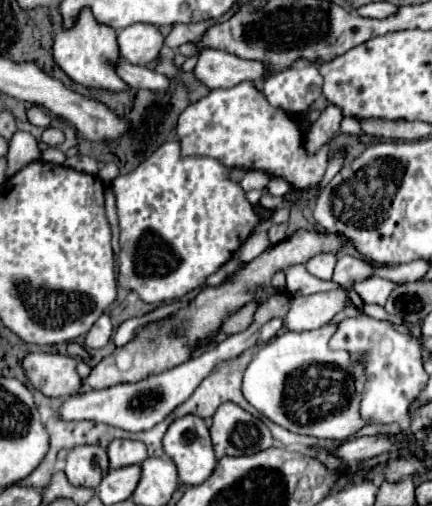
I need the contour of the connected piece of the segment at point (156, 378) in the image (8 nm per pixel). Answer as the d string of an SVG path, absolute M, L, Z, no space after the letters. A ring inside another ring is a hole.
M274 293L274 295L268 297L268 301L264 301L260 305L252 325L244 333L236 333L232 337L226 337L222 343L218 343L210 351L204 351L200 357L188 359L182 365L176 365L176 367L166 369L162 373L150 375L150 377L140 379L136 383L118 383L118 385L108 387L108 389L92 389L92 391L80 393L76 397L68 397L68 399L64 399L62 407L58 409L58 417L62 421L92 419L92 421L106 423L106 425L112 425L112 427L118 427L118 429L124 429L124 431L132 431L132 433L150 431L154 425L164 421L176 407L180 407L184 401L188 401L188 397L196 391L196 387L210 373L214 373L220 367L220 363L224 363L228 359L236 359L242 351L254 347L256 341L258 341L260 327L272 317L284 317L290 303L292 303L292 299L286 293Z

